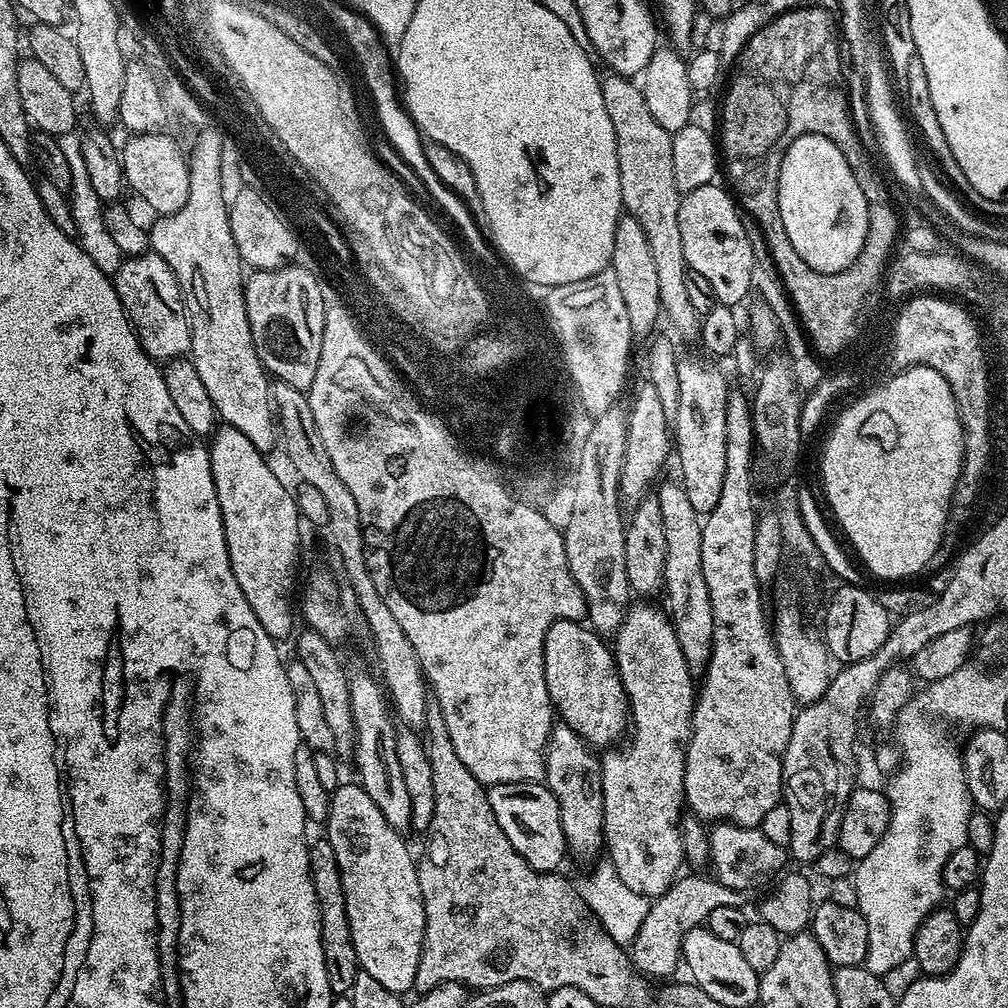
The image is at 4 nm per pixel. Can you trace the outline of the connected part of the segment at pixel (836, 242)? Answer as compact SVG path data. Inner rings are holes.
M807 132L793 140L782 158L777 192L782 226L786 226L791 245L806 265L820 272L840 272L855 262L867 234L869 197L855 181L842 150L830 138L820 136L818 132Z

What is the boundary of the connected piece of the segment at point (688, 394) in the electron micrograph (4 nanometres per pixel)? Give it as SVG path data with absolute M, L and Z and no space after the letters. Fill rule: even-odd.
M684 356L677 362L680 395L678 396L678 420L674 424L674 456L680 459L680 477L678 477L678 480L683 487L686 498L690 498L690 506L694 506L694 510L701 514L706 514L710 510L714 510L714 506L718 506L718 497L722 491L722 478L726 475L726 402L730 395L727 378L714 365L707 364L707 362L712 362L709 362L707 359L704 360L699 360L696 356L688 356L686 358Z

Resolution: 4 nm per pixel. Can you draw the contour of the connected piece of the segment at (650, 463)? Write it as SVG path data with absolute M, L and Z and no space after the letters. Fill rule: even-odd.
M649 382L642 384L636 392L636 397L632 400L632 408L630 407L627 411L626 450L618 481L619 499L628 506L635 506L638 501L649 495L650 489L653 487L652 479L659 474L664 459L670 456L670 423L662 411L661 400L659 400L654 386Z

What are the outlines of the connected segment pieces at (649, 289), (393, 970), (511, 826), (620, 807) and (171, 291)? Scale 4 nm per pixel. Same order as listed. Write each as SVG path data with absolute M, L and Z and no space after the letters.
M621 215L614 230L614 250L610 270L618 278L618 287L622 293L622 302L626 302L626 315L630 318L630 330L633 337L648 335L656 326L656 318L661 315L660 295L658 294L658 273L654 267L654 257L650 250L650 241L642 222L632 215Z
M341 783L330 796L330 810L326 825L326 839L338 858L338 870L342 874L342 890L346 894L346 918L350 918L350 938L358 954L361 969L374 978L386 990L397 994L412 992L416 986L420 951L424 945L424 899L418 886L417 861L401 833L386 822L382 810L374 806L370 794L359 783Z
M540 782L534 784L494 784L488 788L488 801L490 802L490 810L494 810L494 818L502 830L502 834L506 834L506 838L510 840L510 846L531 868L539 872L554 872L561 867L559 864L563 862L564 856L566 857L564 831L558 814L558 802L554 798L554 794L550 794L547 786Z
M652 602L636 603L625 611L624 621L614 633L616 669L628 699L630 731L623 743L609 747L599 757L604 807L602 840L606 852L608 848L607 859L612 862L622 882L642 896L655 898L678 879L680 863L682 866L686 860L680 841L679 820L686 804L684 754L692 736L692 710L696 706L698 692L694 680L692 684L694 673L678 646L678 638L667 611L663 607L655 608Z
M149 250L140 256L124 258L116 270L114 283L128 321L131 322L132 329L136 331L136 337L148 356L157 362L167 362L189 355L192 347L192 325L188 322L188 309L184 307L184 295L180 293L180 283L176 280L174 270L170 270L170 266L161 256Z

